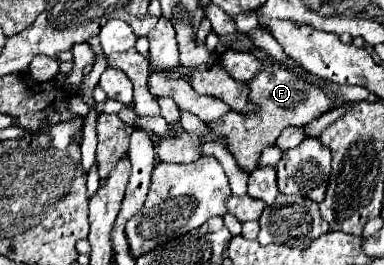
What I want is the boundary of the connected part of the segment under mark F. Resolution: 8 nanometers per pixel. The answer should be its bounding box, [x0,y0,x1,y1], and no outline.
[211,64,335,172]

